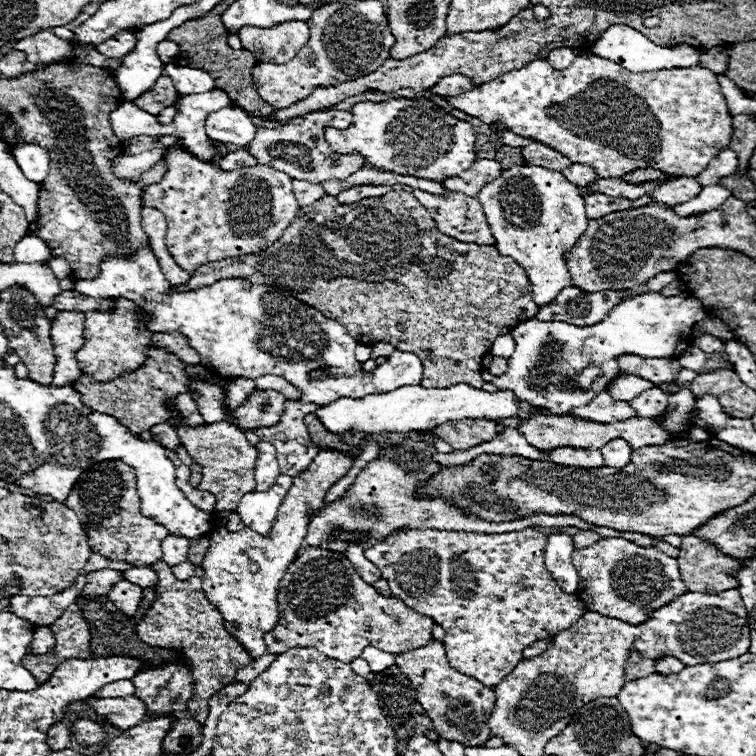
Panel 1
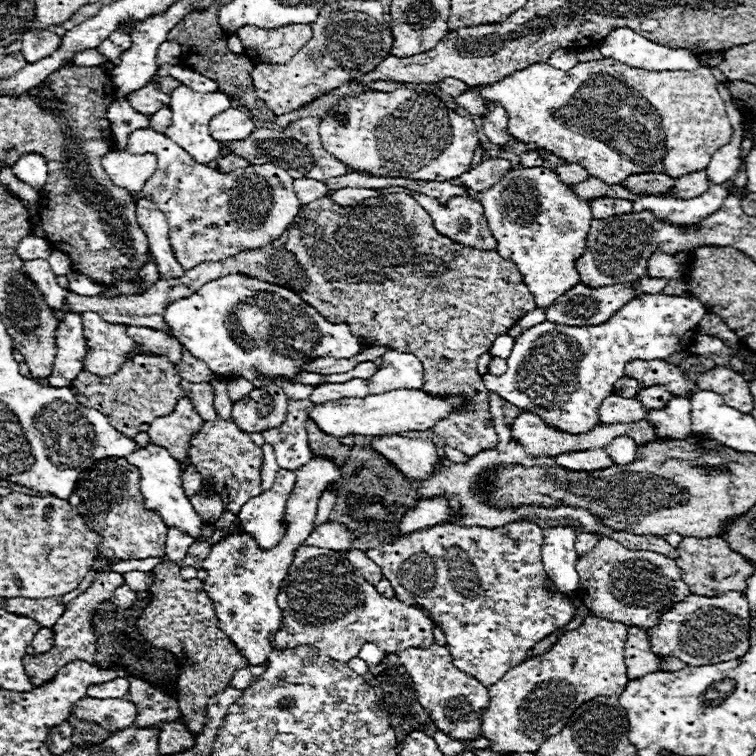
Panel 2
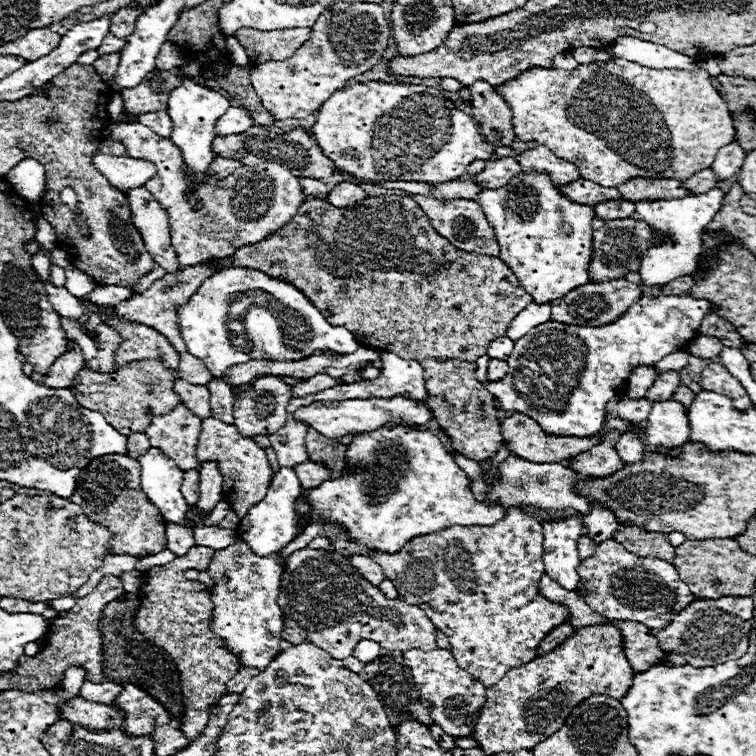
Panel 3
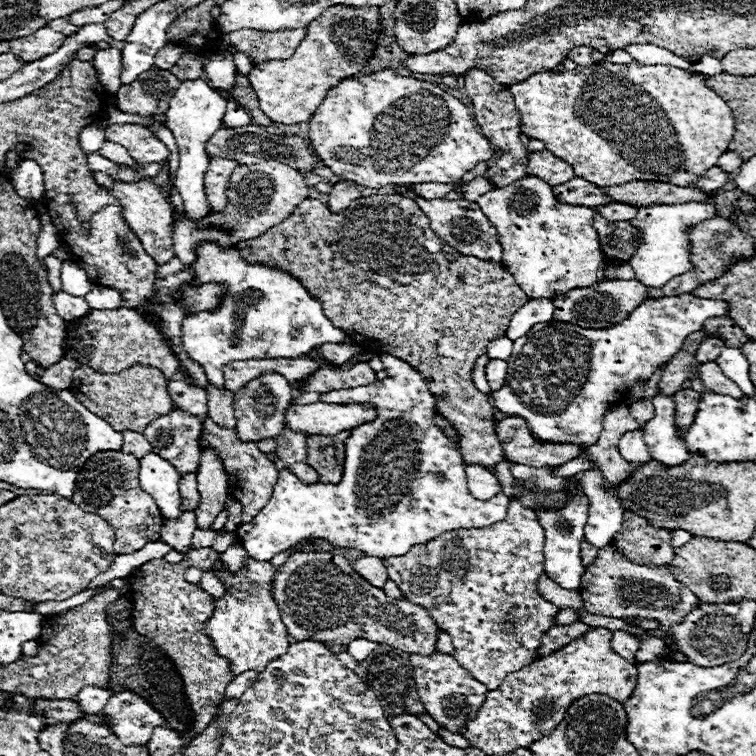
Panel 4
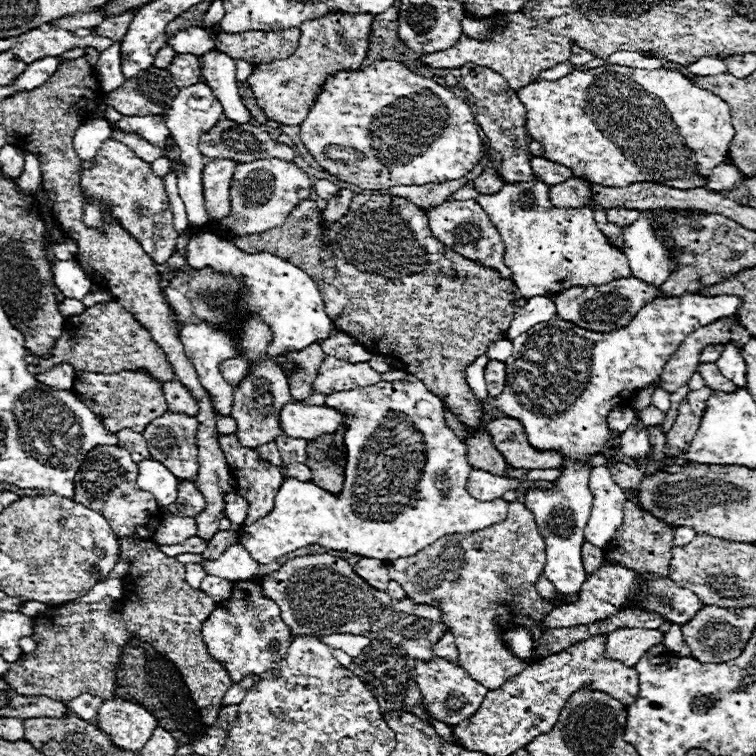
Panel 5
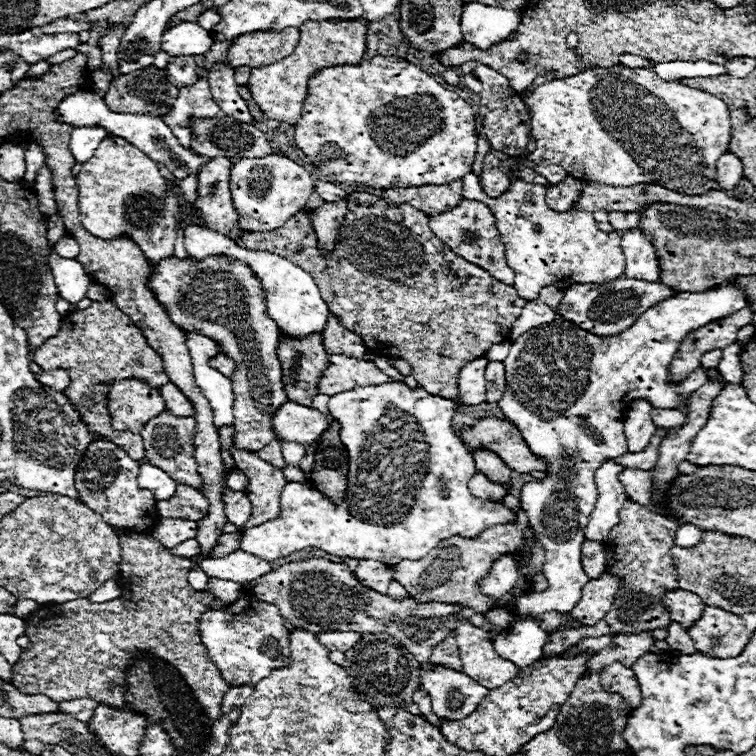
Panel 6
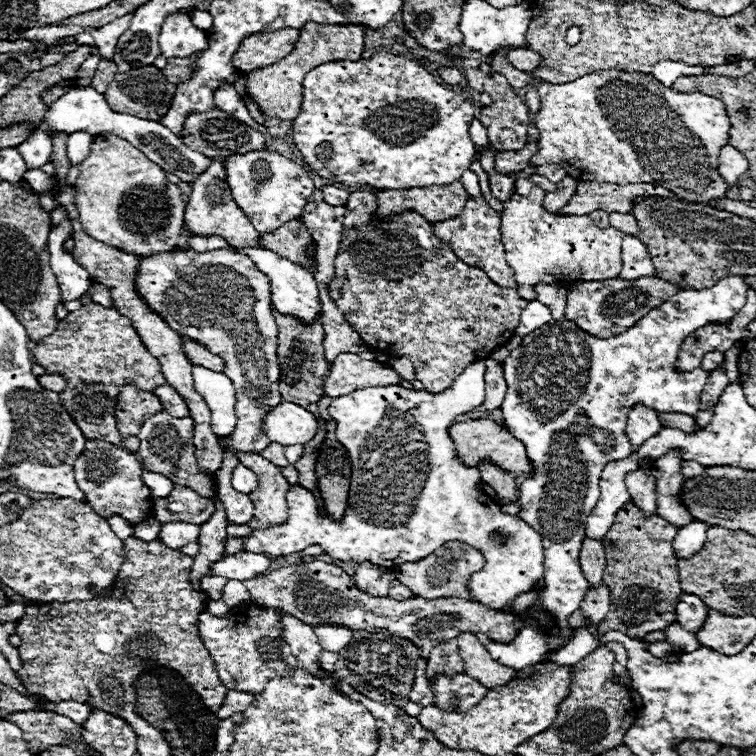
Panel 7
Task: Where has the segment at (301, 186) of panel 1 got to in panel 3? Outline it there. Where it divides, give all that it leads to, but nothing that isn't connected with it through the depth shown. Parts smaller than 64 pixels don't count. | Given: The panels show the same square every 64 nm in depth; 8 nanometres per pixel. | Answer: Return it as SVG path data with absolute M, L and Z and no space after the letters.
M302 180L302 190L306 192L306 196L308 198L316 198L316 196L320 196L320 194L326 194L328 190L326 190L326 186L320 182L320 180Z

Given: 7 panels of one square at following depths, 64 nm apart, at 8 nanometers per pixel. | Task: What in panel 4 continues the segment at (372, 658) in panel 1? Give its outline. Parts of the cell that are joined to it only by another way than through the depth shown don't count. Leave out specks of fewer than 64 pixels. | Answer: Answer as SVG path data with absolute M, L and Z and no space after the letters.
M354 640L350 646L348 646L348 654L350 656L354 656L356 660L364 660L364 658L368 658L368 654L370 652L374 652L378 648L378 644L376 642L370 642L370 640Z

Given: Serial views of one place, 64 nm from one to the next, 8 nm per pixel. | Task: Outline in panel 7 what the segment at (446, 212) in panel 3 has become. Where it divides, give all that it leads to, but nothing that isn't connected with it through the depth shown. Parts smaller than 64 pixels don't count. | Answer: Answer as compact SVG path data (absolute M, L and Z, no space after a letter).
M470 198L458 216L432 224L432 232L440 240L448 242L448 246L458 254L460 260L468 262L470 266L482 268L492 278L492 282L498 282L500 286L516 288L514 270L504 260L504 246L500 240L502 238L500 236L500 216L496 210L490 208L490 204L486 200L472 200Z

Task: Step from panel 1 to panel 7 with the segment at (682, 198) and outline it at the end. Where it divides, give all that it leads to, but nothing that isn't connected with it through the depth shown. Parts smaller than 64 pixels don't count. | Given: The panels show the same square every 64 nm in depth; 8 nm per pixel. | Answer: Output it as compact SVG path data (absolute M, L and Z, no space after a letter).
M724 146L720 158L718 158L718 172L724 178L728 186L738 184L740 176L748 170L748 160L732 146Z

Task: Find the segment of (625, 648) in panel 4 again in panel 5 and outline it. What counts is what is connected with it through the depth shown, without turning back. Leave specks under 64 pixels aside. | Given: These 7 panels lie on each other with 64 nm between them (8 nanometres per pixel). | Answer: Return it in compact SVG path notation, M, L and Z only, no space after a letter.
M618 628L618 630L608 634L606 656L620 660L626 666L633 667L646 654L648 646L654 646L656 642L662 642L660 630Z

